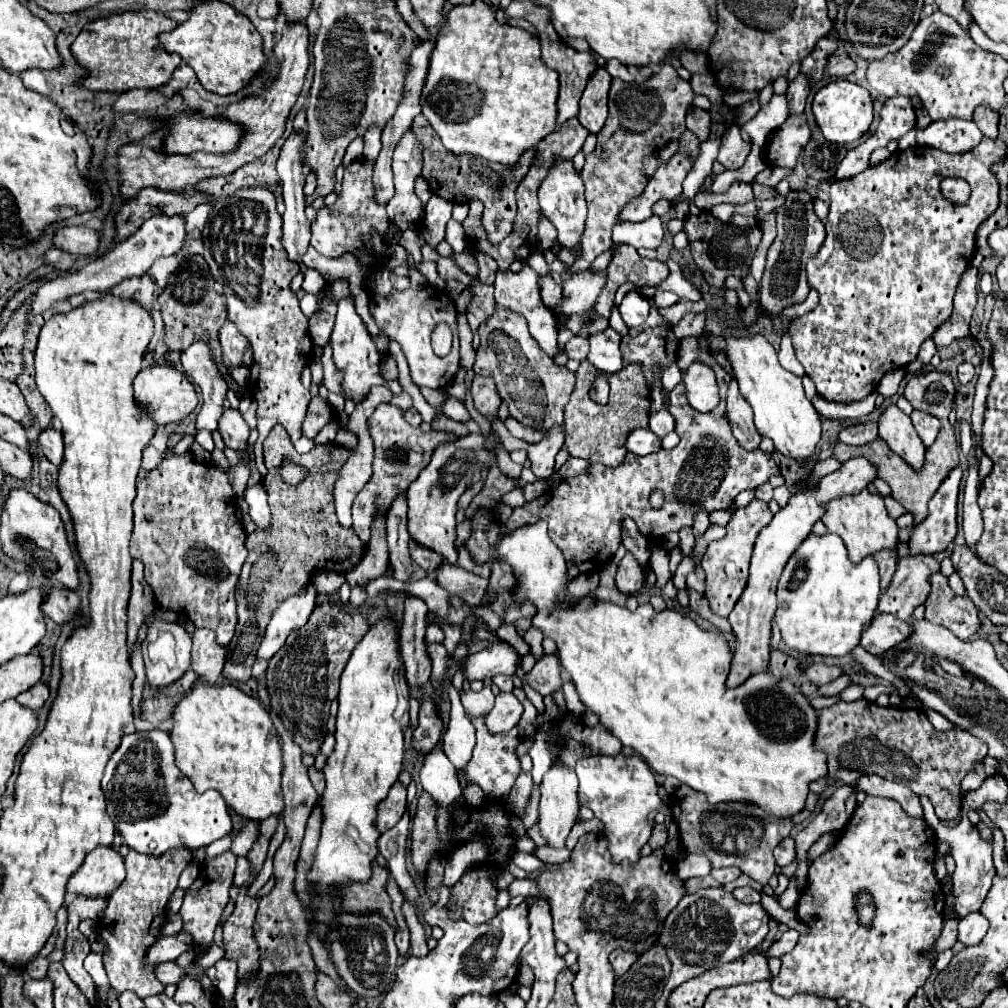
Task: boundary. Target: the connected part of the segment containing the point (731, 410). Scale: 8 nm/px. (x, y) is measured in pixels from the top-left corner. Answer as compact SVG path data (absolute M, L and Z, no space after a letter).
M732 380L730 388L728 388L728 420L732 426L734 438L738 440L738 444L744 450L756 450L760 446L762 438L760 438L758 430L754 428L752 408L748 406L748 402L744 402L744 398L736 386L736 380Z

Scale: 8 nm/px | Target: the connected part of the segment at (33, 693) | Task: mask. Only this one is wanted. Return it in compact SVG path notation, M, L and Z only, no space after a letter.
M38 682L38 684L34 684L30 690L22 692L22 694L16 698L16 702L20 702L22 706L32 708L32 710L36 712L36 710L40 710L40 708L44 706L44 702L48 700L48 696L50 696L50 688L48 688L48 684Z

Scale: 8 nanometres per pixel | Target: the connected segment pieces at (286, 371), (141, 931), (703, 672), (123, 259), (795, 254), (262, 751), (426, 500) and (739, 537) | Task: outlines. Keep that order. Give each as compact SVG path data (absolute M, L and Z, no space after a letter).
M246 188L238 190L228 206L222 206L220 210L212 212L206 228L202 232L204 240L204 260L208 262L212 270L212 278L224 286L226 294L226 306L228 306L228 320L236 324L240 334L244 334L254 350L254 362L250 368L250 392L258 400L258 410L256 410L256 420L258 420L258 440L254 444L254 460L258 472L264 476L266 466L262 458L262 442L266 434L276 426L282 424L286 432L292 436L296 442L302 436L302 422L306 416L306 408L310 404L310 392L302 386L300 374L304 366L308 366L314 358L314 344L308 338L308 318L302 314L298 306L296 294L290 290L292 278L300 272L300 266L292 262L284 254L282 246L282 216L276 212L276 200L274 194L266 188Z
M186 848L170 850L160 858L148 854L136 854L130 850L126 856L126 878L124 882L108 896L108 906L98 920L96 936L106 946L102 952L104 968L108 974L108 988L98 986L98 1000L108 1006L108 996L114 992L120 996L130 990L138 998L154 996L164 990L164 984L156 978L156 964L146 964L146 952L160 938L162 924L168 914L168 900L172 892L178 888L178 878L182 870L192 862L192 852Z
M480 510L472 518L472 524L474 532L466 546L474 562L486 564L488 558L494 558L506 560L514 568L520 584L514 588L514 600L530 600L536 604L538 614L532 618L532 626L556 642L562 666L570 672L580 700L600 716L600 724L620 738L624 746L634 748L654 772L674 776L682 784L704 792L710 804L750 802L774 818L792 818L804 808L810 782L826 778L828 766L826 754L814 748L818 712L794 682L770 672L758 672L744 684L726 688L732 652L724 636L702 630L692 618L674 610L656 614L650 604L642 604L636 612L630 612L586 596L578 604L562 606L558 600L566 594L570 580L566 576L564 556L548 538L546 522L522 526L508 536L500 536L494 548L482 530L492 524L492 514Z
M156 214L156 218L148 218L148 222L144 222L142 228L136 234L132 234L124 242L116 244L114 250L110 250L108 254L96 258L94 262L90 262L82 270L68 272L66 276L60 276L60 278L40 286L38 292L36 292L36 298L32 302L32 310L34 310L34 314L42 314L42 312L46 312L52 306L54 300L70 298L70 296L82 294L86 290L108 292L110 288L114 288L116 284L120 284L126 278L146 274L156 258L178 254L184 248L184 240L186 240L186 226L184 226L184 218L182 216L168 218L164 214Z
M804 188L788 192L784 206L776 210L776 224L778 236L768 250L766 270L760 282L760 306L764 314L780 314L784 308L800 304L808 296L810 286L806 280L806 260L820 250L826 236L824 224L814 212L814 196Z
M196 682L194 690L188 692L188 694L184 696L184 700L176 706L176 710L174 710L174 720L176 720L176 724L174 724L174 728L172 728L170 734L172 734L172 742L174 742L174 746L176 746L176 766L192 780L192 784L194 784L194 788L196 788L198 794L206 792L208 788L214 788L214 790L218 790L218 792L224 796L226 804L228 804L236 814L240 814L242 818L254 820L254 822L260 822L260 820L264 820L264 818L268 818L268 816L280 816L280 814L282 814L282 810L284 810L282 786L280 786L280 778L282 778L282 748L280 748L280 744L278 744L278 736L276 736L272 718L270 718L270 714L260 706L258 698L248 696L248 694L244 694L242 690L238 690L236 686L230 686L230 684L226 684L226 686L204 686L204 684Z
M470 434L466 438L460 438L458 442L446 442L440 444L428 466L420 472L420 476L410 484L408 488L408 534L410 538L428 550L436 550L438 554L450 554L450 564L456 564L458 552L454 546L456 540L456 504L458 498L468 488L468 480L474 474L474 462L478 466L482 462L496 462L496 452L484 450L484 436L482 434Z
M752 500L746 508L740 508L732 520L726 526L726 536L718 542L712 542L704 552L704 572L706 572L706 598L710 602L710 608L718 616L728 616L738 602L742 590L748 582L748 570L750 570L750 556L752 546L758 536L758 532L770 524L770 508L762 500Z

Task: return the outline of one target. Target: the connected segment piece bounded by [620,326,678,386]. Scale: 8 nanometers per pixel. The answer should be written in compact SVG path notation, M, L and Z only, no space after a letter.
M656 326L640 332L638 336L624 336L620 348L624 354L624 364L640 362L644 366L648 386L652 386L652 364L660 362L664 370L672 360L676 360L678 340L674 338L672 328Z

